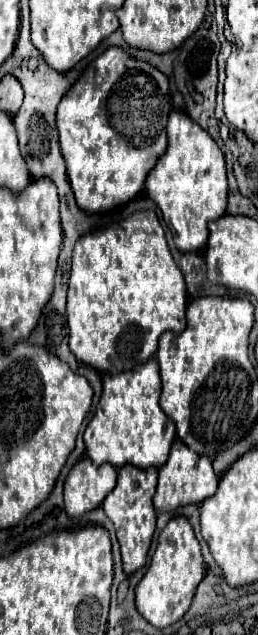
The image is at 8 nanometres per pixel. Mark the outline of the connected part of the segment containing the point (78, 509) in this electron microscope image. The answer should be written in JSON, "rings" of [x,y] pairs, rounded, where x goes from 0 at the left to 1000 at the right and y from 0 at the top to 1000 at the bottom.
{"rings":[[[333,718],[271,740],[248,759],[248,794],[271,816],[302,816],[380,800],[411,778],[450,765],[450,737],[426,731],[364,734]]]}

